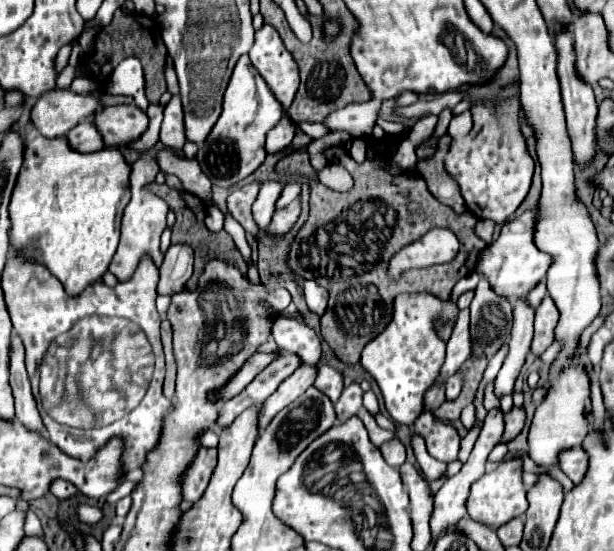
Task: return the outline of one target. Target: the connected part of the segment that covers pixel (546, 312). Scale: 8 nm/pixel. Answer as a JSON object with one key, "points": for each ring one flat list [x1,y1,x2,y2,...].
{"points":[[545,296,535,312,535,336,531,344,531,354,543,354,553,344,557,322,559,322,559,310,555,308,551,296]]}

